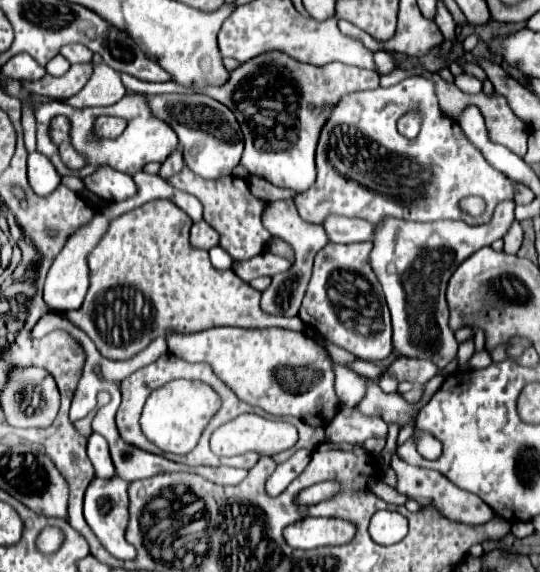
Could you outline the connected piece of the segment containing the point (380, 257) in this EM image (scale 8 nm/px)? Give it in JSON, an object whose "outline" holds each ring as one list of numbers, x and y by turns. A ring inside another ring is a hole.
{"outline":[[501,201,491,223,471,227,465,221,433,221,413,223,395,217,383,217,373,231,373,249,369,253,393,319,393,347,397,353,413,359,429,359,439,369,455,359,459,343,447,325,449,309,445,301,447,281,451,273,477,249,501,239,513,223,515,201]]}

